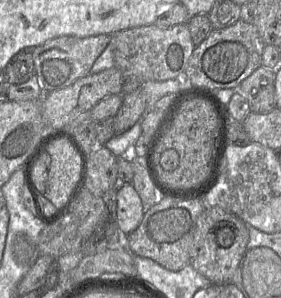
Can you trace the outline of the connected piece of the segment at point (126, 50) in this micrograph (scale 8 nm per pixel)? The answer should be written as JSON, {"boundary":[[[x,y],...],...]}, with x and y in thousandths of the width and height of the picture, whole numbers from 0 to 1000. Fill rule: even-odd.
{"boundary":[[[665,81],[601,94],[552,84],[445,97],[395,117],[388,144],[409,221],[445,255],[484,255],[512,272],[594,272],[648,262],[673,198],[698,158]]]}

